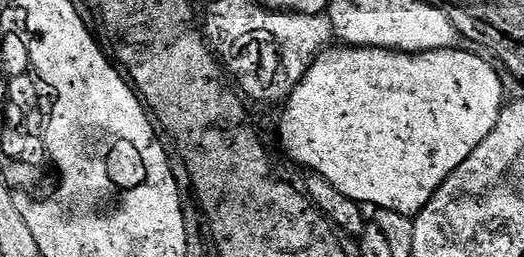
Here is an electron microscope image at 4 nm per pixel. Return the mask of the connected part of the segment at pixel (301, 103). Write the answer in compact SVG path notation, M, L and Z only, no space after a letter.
M335 45L324 51L315 58L313 65L305 73L305 77L301 77L299 84L291 90L290 95L282 104L283 116L279 119L279 139L283 142L288 157L293 162L307 167L303 169L308 172L325 177L325 181L329 181L333 189L341 189L345 197L361 205L412 217L418 215L421 209L425 209L427 202L435 196L437 188L471 156L473 149L477 149L477 145L481 145L485 137L489 137L489 133L493 133L493 125L497 125L497 117L505 106L502 77L482 59L484 58L482 54L474 50L471 50L472 52L459 50L422 51L416 55L410 55L408 51L386 51L380 47Z

